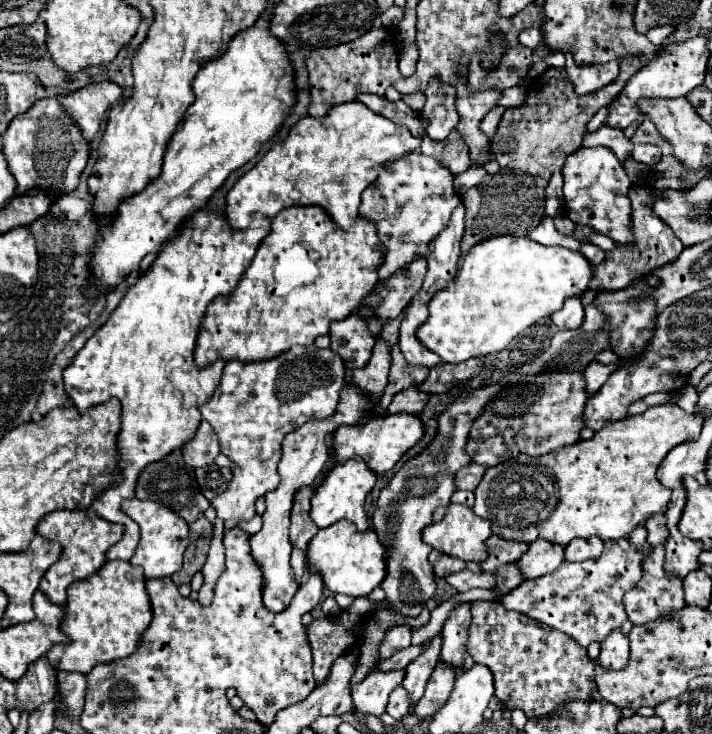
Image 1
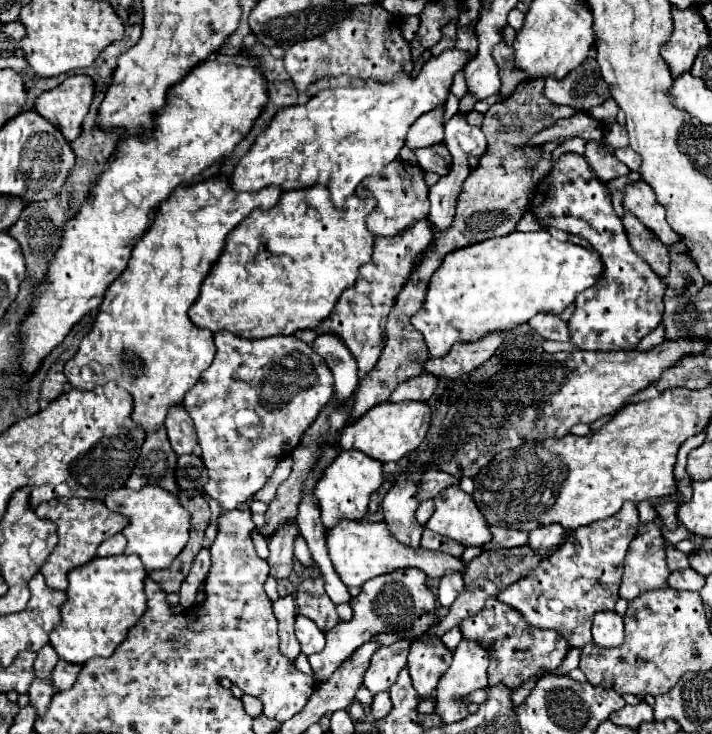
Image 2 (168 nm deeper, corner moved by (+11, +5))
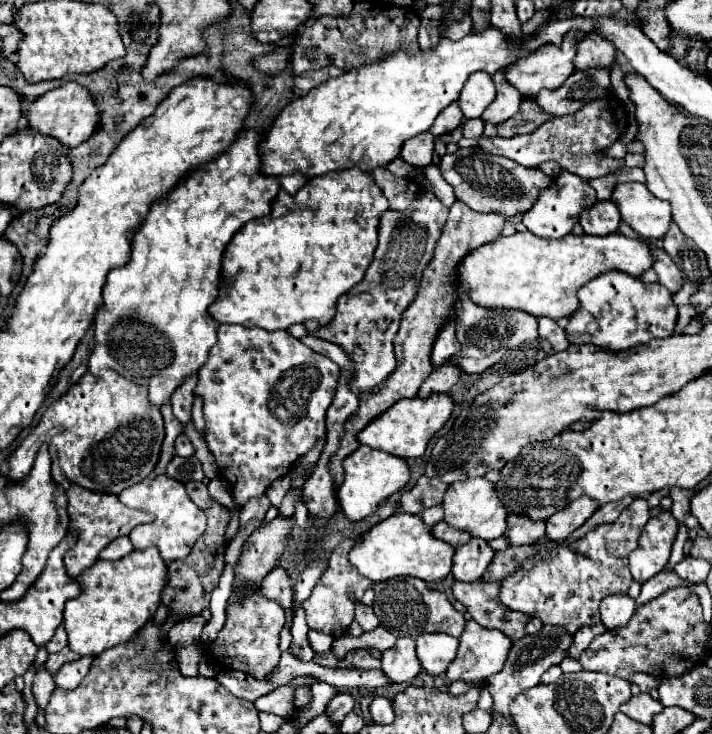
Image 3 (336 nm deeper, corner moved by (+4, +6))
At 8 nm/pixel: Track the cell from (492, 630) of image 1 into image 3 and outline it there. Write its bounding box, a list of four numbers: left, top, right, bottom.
[453,583,543,643]

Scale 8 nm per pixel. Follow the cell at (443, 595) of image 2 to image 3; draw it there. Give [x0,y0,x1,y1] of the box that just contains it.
[451,537,495,583]

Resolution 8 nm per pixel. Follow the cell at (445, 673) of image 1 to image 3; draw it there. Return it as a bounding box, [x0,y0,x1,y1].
[417,633,459,677]

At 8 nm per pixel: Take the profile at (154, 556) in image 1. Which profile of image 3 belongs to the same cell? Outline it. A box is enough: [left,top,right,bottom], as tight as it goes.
[119,475,207,563]

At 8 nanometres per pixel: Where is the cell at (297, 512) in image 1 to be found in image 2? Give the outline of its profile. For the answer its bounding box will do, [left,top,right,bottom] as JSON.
[268,524,298,580]

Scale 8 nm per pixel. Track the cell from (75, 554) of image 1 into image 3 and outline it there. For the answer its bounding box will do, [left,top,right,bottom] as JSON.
[65,485,153,579]

